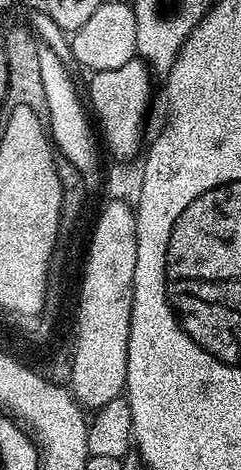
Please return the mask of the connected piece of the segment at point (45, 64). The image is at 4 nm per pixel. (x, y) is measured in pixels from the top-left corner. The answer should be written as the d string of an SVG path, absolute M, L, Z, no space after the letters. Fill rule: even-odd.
M42 42L37 46L37 54L40 55L41 78L45 82L45 102L47 103L45 114L49 119L50 139L58 155L69 158L69 162L73 162L73 166L81 170L83 181L89 186L95 186L99 180L99 152L95 149L96 133L85 111L84 101L83 104L79 101L79 92L71 81L72 69L66 68L61 58L57 58L57 54L53 54L53 50L49 50L49 46L45 46ZM83 108L85 113L83 113ZM91 128L93 133L91 133Z

